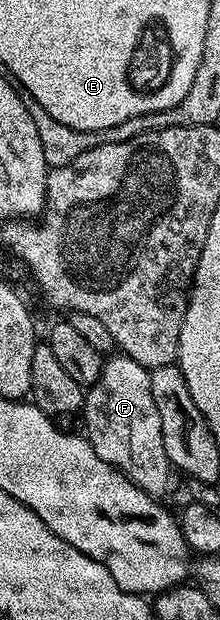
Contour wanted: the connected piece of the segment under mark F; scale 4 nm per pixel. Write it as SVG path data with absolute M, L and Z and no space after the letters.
M110 355L97 381L88 385L83 435L103 462L118 468L139 490L161 498L169 488L171 465L167 450L163 450L163 422L159 422L159 406L155 406L151 394L149 374L150 369L139 366L130 356Z

